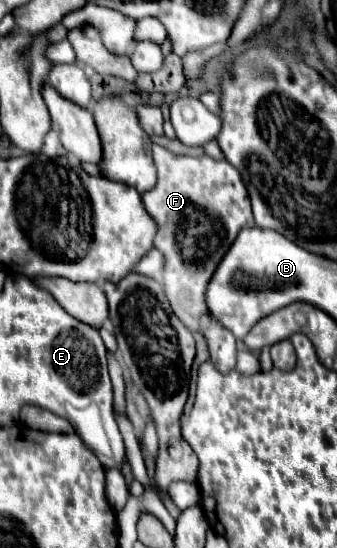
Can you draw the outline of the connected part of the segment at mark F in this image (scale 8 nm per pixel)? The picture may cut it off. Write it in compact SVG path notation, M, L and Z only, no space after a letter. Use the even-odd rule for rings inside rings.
M153 145L153 159L159 181L153 191L143 195L143 205L153 221L157 221L157 237L153 247L165 257L161 285L173 313L181 319L181 323L187 329L205 335L215 369L219 373L229 373L235 369L237 339L229 329L211 317L205 305L205 289L237 233L243 227L255 225L245 183L239 171L225 159L215 161L207 155L173 155L159 145Z

